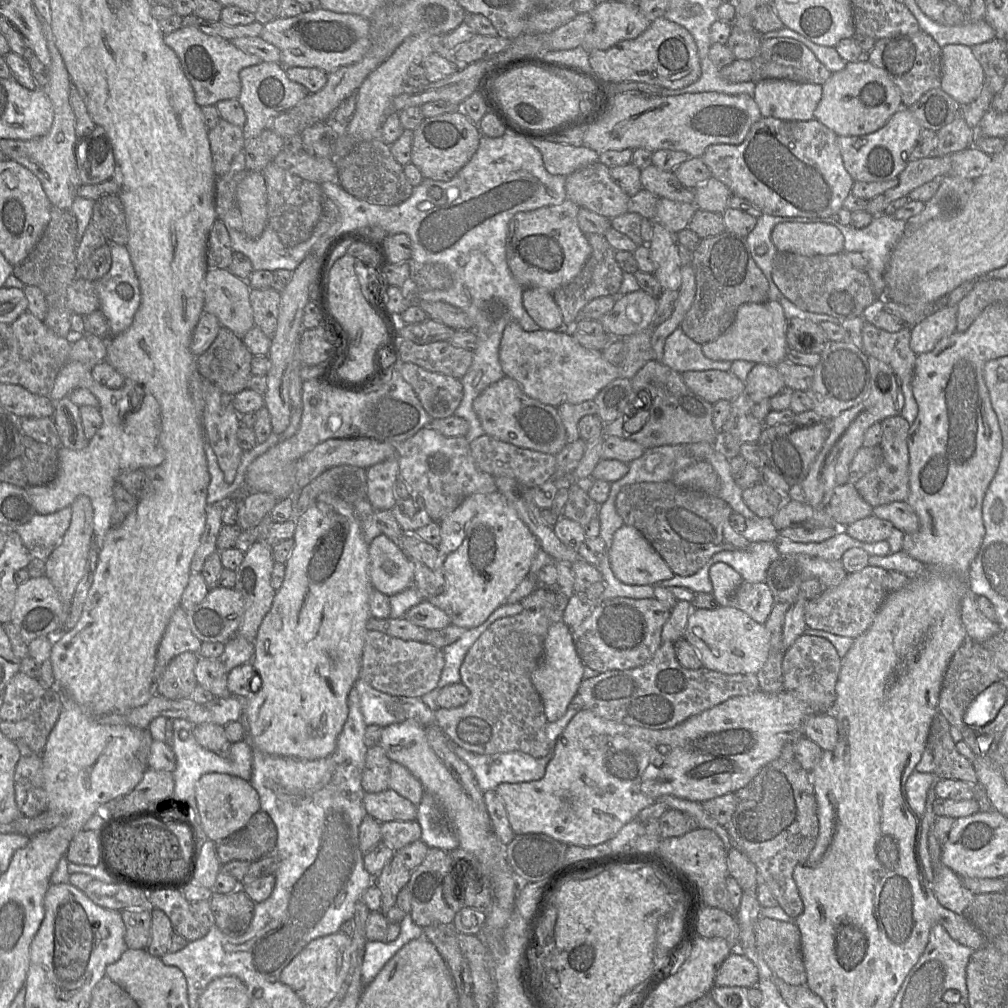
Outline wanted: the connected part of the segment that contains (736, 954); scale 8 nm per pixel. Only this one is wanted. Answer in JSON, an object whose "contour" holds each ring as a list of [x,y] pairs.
{"contour":[[[737,949],[723,961],[714,979],[715,986],[757,987],[757,967]]]}

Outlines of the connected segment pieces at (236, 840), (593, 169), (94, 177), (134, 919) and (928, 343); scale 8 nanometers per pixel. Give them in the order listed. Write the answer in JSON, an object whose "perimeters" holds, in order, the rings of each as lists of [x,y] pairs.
{"perimeters":[[[[261,809],[246,826],[216,843],[222,865],[233,860],[254,862],[276,852],[277,829],[268,813]]],[[[597,161],[566,176],[568,200],[608,219],[628,212],[628,196],[612,179],[610,168]]],[[[96,125],[92,133],[78,140],[75,157],[81,186],[99,184],[113,177],[114,151],[102,126]]],[[[151,908],[122,910],[121,917],[127,948],[146,949],[151,936]]],[[[940,305],[911,330],[910,347],[916,355],[932,351],[936,344],[956,331],[957,306]]]]}

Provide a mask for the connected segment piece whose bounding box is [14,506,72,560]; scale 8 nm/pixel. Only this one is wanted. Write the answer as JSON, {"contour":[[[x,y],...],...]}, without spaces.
{"contour":[[[67,506],[51,514],[36,514],[27,523],[15,527],[14,531],[19,534],[24,545],[30,551],[33,558],[46,560],[52,550],[61,543],[62,538],[70,526],[71,520],[72,507]]]}

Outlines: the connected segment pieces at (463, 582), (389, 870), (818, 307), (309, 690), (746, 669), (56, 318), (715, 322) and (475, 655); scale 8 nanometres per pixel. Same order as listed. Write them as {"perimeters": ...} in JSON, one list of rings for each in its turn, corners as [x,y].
{"perimeters":[[[[499,491],[468,496],[439,523],[441,542],[437,546],[438,557],[432,569],[435,593],[427,601],[443,610],[452,625],[468,630],[485,622],[495,609],[505,604],[507,597],[527,577],[532,561],[541,548],[536,537]]],[[[394,854],[391,861],[375,876],[374,884],[381,891],[381,912],[386,912],[396,904],[400,890],[407,885],[412,871],[403,862],[403,859]]],[[[778,251],[772,262],[771,274],[781,293],[798,308],[828,314],[839,320],[861,316],[864,309],[877,299],[868,274],[853,267],[845,252],[804,256]]],[[[330,493],[318,495],[315,502],[296,520],[296,530],[293,538],[294,548],[285,563],[286,571],[283,584],[276,592],[272,607],[264,617],[254,641],[255,652],[251,663],[260,675],[262,684],[256,693],[243,700],[243,718],[247,735],[251,737],[253,746],[262,752],[273,756],[315,760],[327,757],[334,752],[338,736],[347,720],[349,712],[348,695],[359,678],[364,640],[367,633],[366,624],[371,618],[369,595],[374,587],[368,573],[369,545],[364,540],[361,519],[357,516],[353,505]]],[[[731,606],[692,610],[684,638],[699,654],[702,666],[723,674],[756,674],[769,654],[769,636],[764,625]]],[[[54,205],[50,208],[50,221],[40,240],[32,251],[21,262],[13,266],[12,274],[25,285],[38,287],[44,294],[47,304],[47,314],[44,324],[60,337],[67,337],[71,330],[70,316],[72,312],[66,306],[66,289],[77,278],[77,220],[70,210]]],[[[724,231],[702,239],[693,251],[691,265],[695,271],[696,292],[679,327],[701,345],[717,339],[732,325],[740,305],[769,300],[769,283],[754,261],[745,237]]],[[[560,595],[560,600],[553,607],[539,610],[524,609],[517,615],[496,620],[471,646],[460,667],[461,683],[470,692],[469,700],[457,708],[438,708],[435,711],[436,725],[453,745],[479,755],[519,751],[534,758],[541,758],[548,754],[550,750],[546,736],[548,720],[542,699],[532,684],[530,674],[541,662],[549,627],[563,619],[568,596]]]]}

